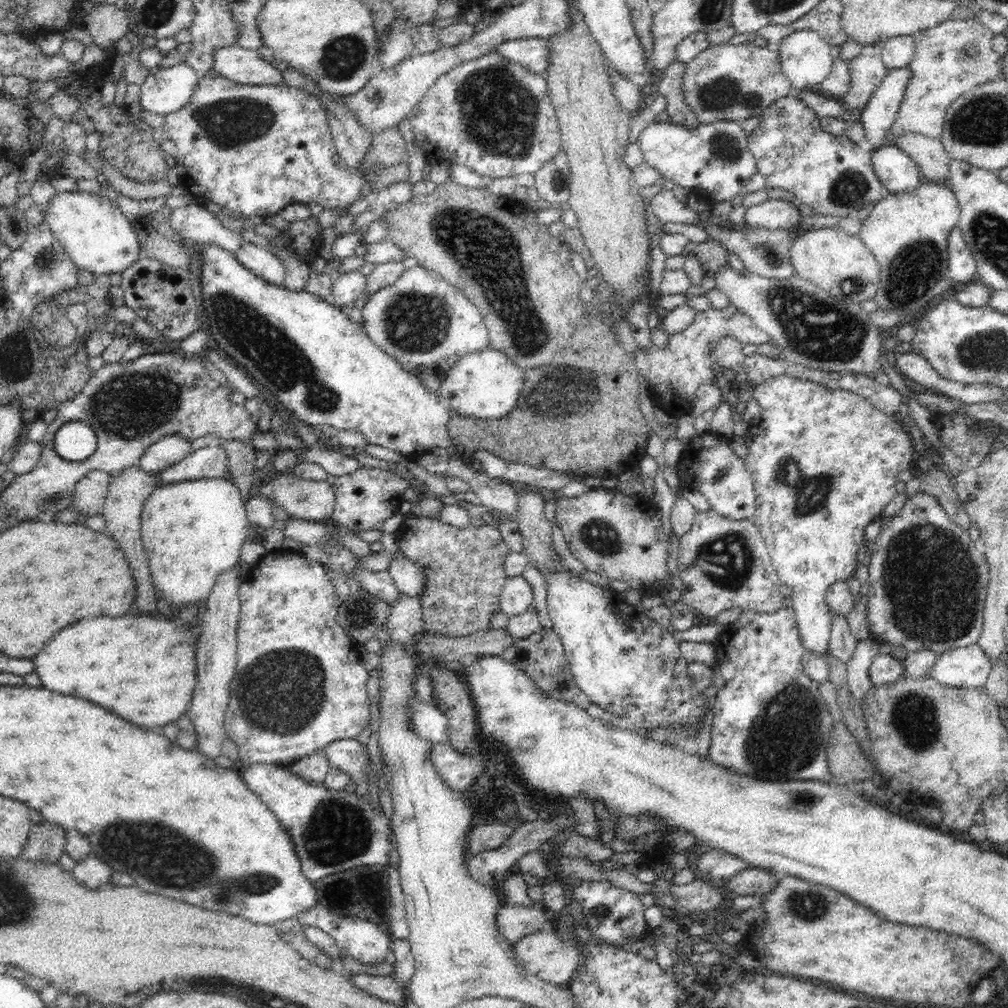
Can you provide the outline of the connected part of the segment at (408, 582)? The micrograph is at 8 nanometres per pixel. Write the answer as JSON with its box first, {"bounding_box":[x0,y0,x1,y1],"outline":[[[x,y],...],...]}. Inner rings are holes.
{"bounding_box":[387,550,426,599],"outline":[[[400,550],[393,555],[387,571],[401,594],[416,596],[419,599],[426,577],[414,561],[408,559]]]}

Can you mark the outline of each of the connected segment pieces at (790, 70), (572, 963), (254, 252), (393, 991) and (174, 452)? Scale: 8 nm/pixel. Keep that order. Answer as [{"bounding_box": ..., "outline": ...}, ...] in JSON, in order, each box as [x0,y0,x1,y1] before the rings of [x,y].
[{"bounding_box":[777,31,834,91],"outline":[[[796,31],[782,39],[777,46],[782,72],[791,82],[793,91],[817,89],[830,74],[834,57],[831,46],[816,31]]]},{"bounding_box":[514,925,584,987],"outline":[[[552,925],[538,931],[535,934],[524,936],[514,944],[514,953],[521,964],[521,967],[530,974],[540,977],[548,984],[561,985],[567,987],[574,973],[580,968],[584,953],[576,945],[577,939],[562,941],[557,934],[557,925]]]},{"bounding_box":[235,243,286,286],"outline":[[[244,243],[236,250],[235,255],[244,268],[267,280],[270,284],[283,286],[286,272],[284,264],[264,247],[256,243]]]},{"bounding_box":[349,974,406,1005],"outline":[[[353,974],[349,978],[360,990],[380,1000],[403,1005],[406,999],[404,986],[398,984],[389,975],[372,976],[371,974]]]},{"bounding_box":[137,434,192,475],"outline":[[[170,434],[162,436],[158,442],[149,446],[137,464],[144,472],[158,475],[166,468],[181,462],[191,452],[192,442],[187,438]]]}]

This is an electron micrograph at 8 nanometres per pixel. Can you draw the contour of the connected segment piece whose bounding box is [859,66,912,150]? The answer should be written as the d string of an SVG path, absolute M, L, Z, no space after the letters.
M909 66L889 70L882 84L878 85L872 98L861 110L859 122L864 127L866 140L873 146L873 150L891 141L891 127L911 76Z

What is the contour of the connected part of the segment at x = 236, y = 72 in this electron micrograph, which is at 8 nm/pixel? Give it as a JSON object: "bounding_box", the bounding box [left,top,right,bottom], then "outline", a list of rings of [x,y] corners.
{"bounding_box":[211,45,282,85],"outline":[[[238,45],[218,48],[212,55],[211,70],[236,84],[282,85],[281,70],[264,61],[258,51]]]}

